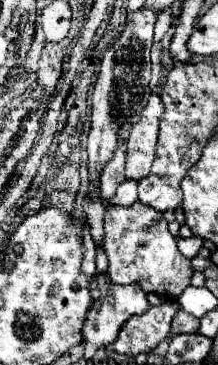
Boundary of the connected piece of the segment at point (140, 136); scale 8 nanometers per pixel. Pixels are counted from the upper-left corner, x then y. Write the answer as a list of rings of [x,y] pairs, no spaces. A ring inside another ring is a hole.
[[[151,95],[149,103],[141,111],[141,119],[131,127],[131,135],[127,141],[127,179],[143,179],[149,175],[151,163],[155,159],[155,143],[159,131],[159,117],[163,113],[163,103],[159,95]]]

